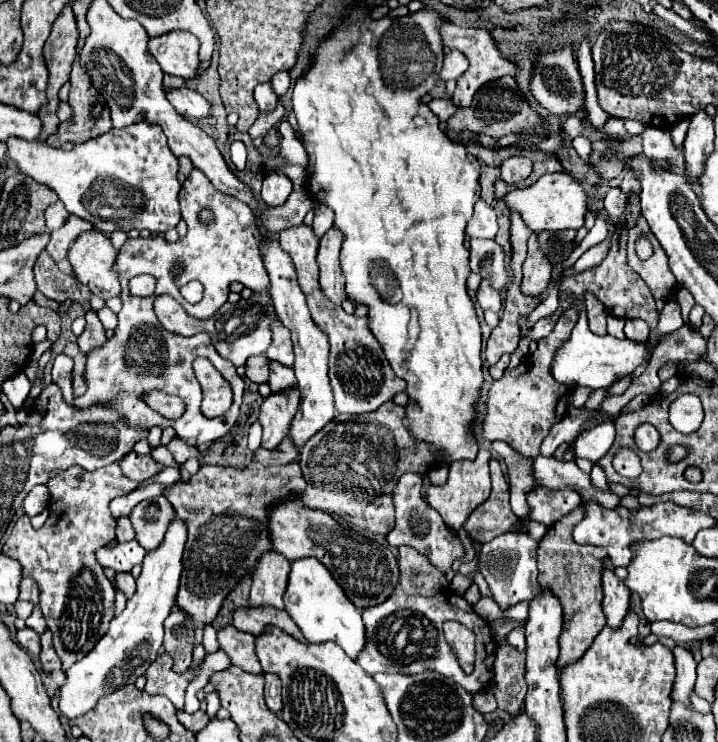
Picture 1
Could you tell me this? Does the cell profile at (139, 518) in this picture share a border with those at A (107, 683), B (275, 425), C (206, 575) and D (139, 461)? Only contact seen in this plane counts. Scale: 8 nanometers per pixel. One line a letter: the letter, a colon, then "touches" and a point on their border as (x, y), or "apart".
A: touches (164, 534)
B: apart
C: touches (169, 502)
D: apart

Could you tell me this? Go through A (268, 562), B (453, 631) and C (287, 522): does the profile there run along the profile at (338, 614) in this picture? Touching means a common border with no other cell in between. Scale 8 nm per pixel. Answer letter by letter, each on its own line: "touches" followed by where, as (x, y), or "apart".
A: touches (286, 584)
B: apart
C: touches (331, 576)

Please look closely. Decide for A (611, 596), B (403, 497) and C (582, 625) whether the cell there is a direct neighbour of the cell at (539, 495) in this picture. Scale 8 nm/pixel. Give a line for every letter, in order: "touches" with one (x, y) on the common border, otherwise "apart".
A: apart
B: apart
C: touches (565, 515)

